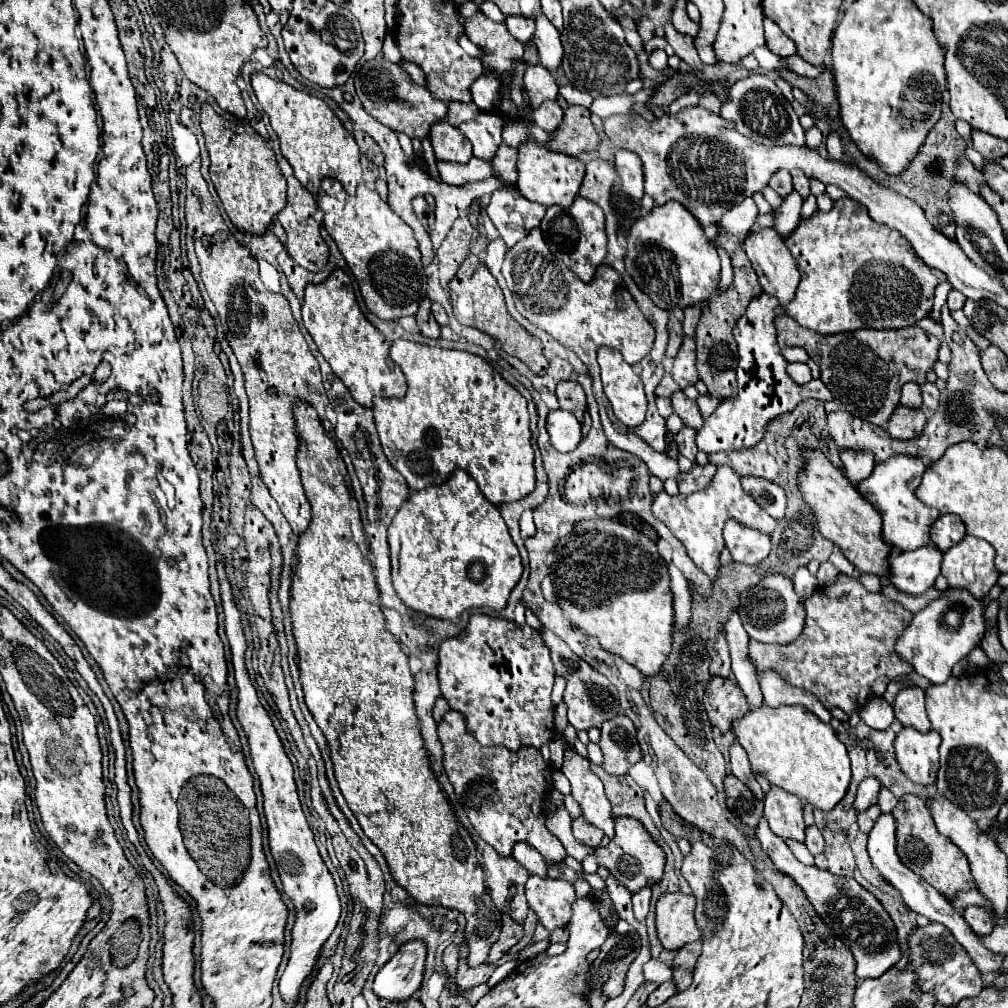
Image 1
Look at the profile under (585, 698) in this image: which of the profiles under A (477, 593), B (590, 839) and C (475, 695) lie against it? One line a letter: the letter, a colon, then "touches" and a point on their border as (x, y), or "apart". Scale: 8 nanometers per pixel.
A: apart
B: apart
C: touches (549, 651)

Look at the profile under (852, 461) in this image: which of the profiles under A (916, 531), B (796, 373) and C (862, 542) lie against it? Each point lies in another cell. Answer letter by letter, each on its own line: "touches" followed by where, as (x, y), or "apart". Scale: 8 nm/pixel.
A: touches (870, 473)
B: apart
C: touches (845, 476)

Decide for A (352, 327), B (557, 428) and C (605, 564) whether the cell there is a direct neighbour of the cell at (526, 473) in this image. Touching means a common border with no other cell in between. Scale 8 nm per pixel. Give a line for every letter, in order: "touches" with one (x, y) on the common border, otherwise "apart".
A: touches (403, 375)
B: apart
C: apart

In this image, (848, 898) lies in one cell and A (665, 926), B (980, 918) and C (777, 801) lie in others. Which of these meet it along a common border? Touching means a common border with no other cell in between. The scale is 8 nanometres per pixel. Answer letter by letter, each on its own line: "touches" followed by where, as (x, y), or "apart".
A: apart
B: apart
C: touches (771, 829)

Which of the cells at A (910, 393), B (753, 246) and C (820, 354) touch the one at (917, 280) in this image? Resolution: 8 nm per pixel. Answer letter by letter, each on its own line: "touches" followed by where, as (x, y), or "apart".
A: apart
B: touches (798, 270)
C: touches (842, 331)

